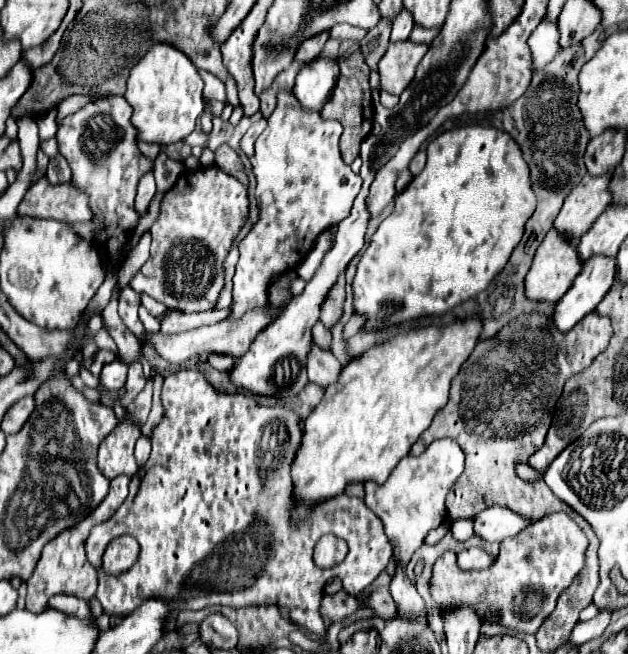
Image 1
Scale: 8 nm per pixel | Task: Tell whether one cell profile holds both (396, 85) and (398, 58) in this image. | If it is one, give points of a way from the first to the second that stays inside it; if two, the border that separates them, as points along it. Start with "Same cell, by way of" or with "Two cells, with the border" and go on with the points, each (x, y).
Same cell, by way of (395, 72)

